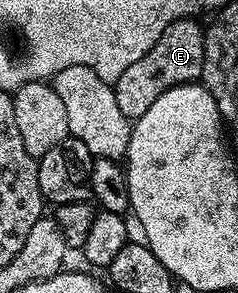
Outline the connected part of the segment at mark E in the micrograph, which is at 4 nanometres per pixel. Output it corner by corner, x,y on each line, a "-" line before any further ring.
196,17
180,18
172,22
163,36
159,36
151,52
147,52
143,60
135,60
135,64
131,64
131,68
127,68
123,76
119,76
113,91
115,100
119,100
123,116
135,120
143,116
143,112
147,112
147,108
151,108
151,104
155,104
155,100
159,100
159,96
167,92
167,88
188,86
200,79
205,51
205,26
197,22
200,21

